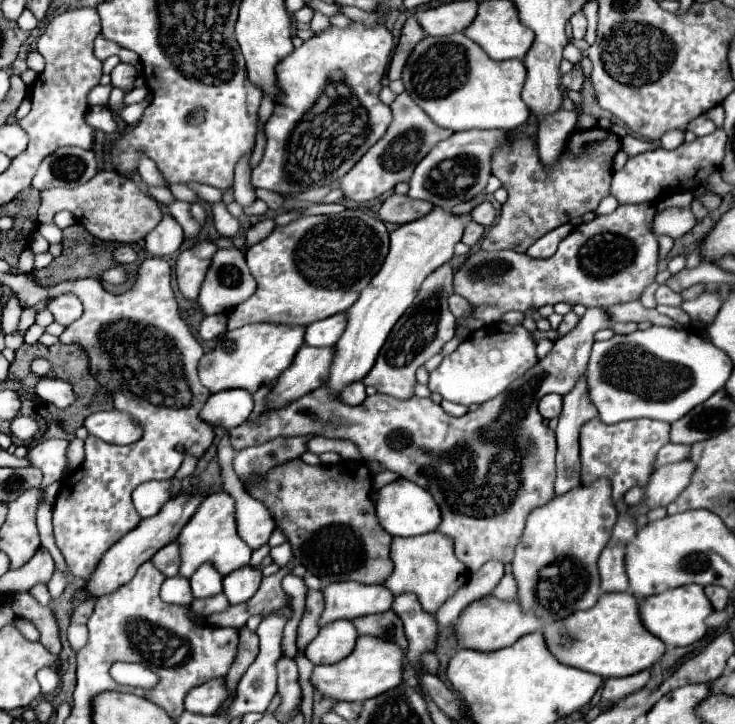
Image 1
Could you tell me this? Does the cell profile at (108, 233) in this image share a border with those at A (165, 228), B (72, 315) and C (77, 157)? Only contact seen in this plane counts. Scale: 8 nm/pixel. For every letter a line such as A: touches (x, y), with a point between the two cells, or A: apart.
A: touches (153, 228)
B: apart
C: touches (87, 180)

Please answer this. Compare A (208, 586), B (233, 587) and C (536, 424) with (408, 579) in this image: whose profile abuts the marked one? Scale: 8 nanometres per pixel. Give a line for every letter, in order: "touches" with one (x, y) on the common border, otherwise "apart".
A: apart
B: apart
C: touches (454, 550)

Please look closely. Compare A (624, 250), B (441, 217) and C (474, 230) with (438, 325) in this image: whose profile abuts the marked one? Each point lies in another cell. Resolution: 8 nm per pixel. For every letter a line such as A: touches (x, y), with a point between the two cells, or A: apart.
A: touches (452, 281)
B: touches (401, 316)
C: apart

